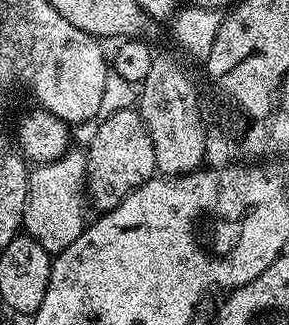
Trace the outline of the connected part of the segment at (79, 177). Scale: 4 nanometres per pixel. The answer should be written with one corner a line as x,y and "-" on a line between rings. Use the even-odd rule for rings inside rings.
70,148
59,159
45,165
37,165
29,174
29,194
25,204
23,229
34,237
43,248
56,255
62,253
85,230
87,216
87,190
85,178
89,175
89,163
84,152

